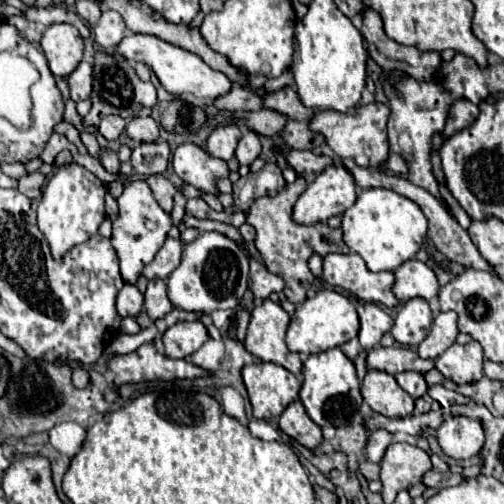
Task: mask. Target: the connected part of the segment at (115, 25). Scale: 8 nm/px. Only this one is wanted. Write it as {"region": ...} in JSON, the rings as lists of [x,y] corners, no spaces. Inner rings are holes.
{"region":[[[102,12],[100,22],[94,26],[94,40],[102,48],[116,48],[116,44],[128,34],[128,28],[118,12]]]}

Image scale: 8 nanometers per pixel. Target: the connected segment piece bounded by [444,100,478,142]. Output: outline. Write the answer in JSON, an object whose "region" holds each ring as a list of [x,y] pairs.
{"region":[[[458,100],[452,104],[450,108],[450,116],[448,116],[448,122],[446,122],[446,128],[444,128],[444,142],[454,136],[456,132],[464,130],[466,126],[470,126],[478,116],[478,106],[474,106],[472,102],[468,100]]]}

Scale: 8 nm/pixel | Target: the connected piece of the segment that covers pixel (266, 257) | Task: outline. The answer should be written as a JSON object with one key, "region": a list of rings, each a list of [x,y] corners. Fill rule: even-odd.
{"region":[[[298,178],[292,184],[286,184],[282,192],[278,192],[276,196],[262,196],[258,200],[254,200],[254,204],[248,210],[246,222],[250,226],[256,228],[256,248],[266,264],[266,268],[272,274],[278,274],[284,278],[286,288],[284,294],[292,304],[300,304],[306,300],[306,290],[308,286],[314,282],[314,276],[308,268],[308,258],[312,254],[332,254],[332,252],[342,252],[348,254],[350,248],[344,244],[342,240],[342,230],[340,228],[330,228],[328,224],[312,224],[312,226],[298,226],[292,220],[292,206],[296,202],[296,198],[306,190],[306,182],[304,178]]]}

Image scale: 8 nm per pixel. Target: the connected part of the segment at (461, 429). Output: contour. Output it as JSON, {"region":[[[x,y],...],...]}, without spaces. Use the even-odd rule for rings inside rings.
{"region":[[[464,416],[450,418],[438,428],[438,444],[444,454],[454,460],[466,460],[476,456],[484,446],[482,424]]]}

